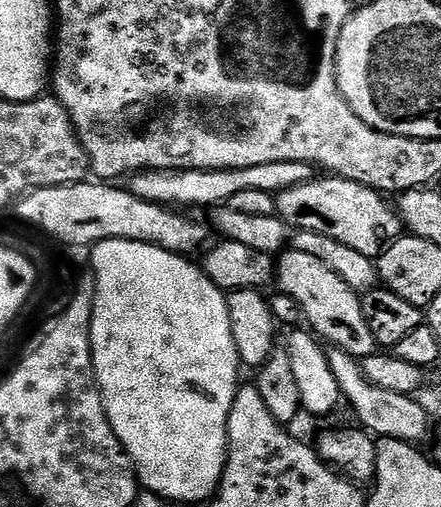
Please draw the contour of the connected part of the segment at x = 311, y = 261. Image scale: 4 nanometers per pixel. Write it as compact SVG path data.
M294 248L284 249L277 258L277 290L278 293L288 294L296 302L300 315L308 322L306 325L328 347L360 360L376 353L373 332L369 332L369 324L365 324L362 297L349 288L349 284L345 284L337 272L317 260L317 256L308 256Z

